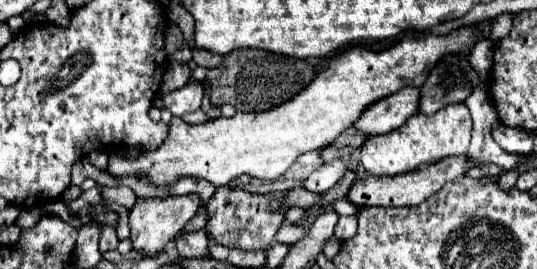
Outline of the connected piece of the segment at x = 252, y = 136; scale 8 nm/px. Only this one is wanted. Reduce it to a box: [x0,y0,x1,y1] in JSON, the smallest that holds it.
[107,28,474,186]

